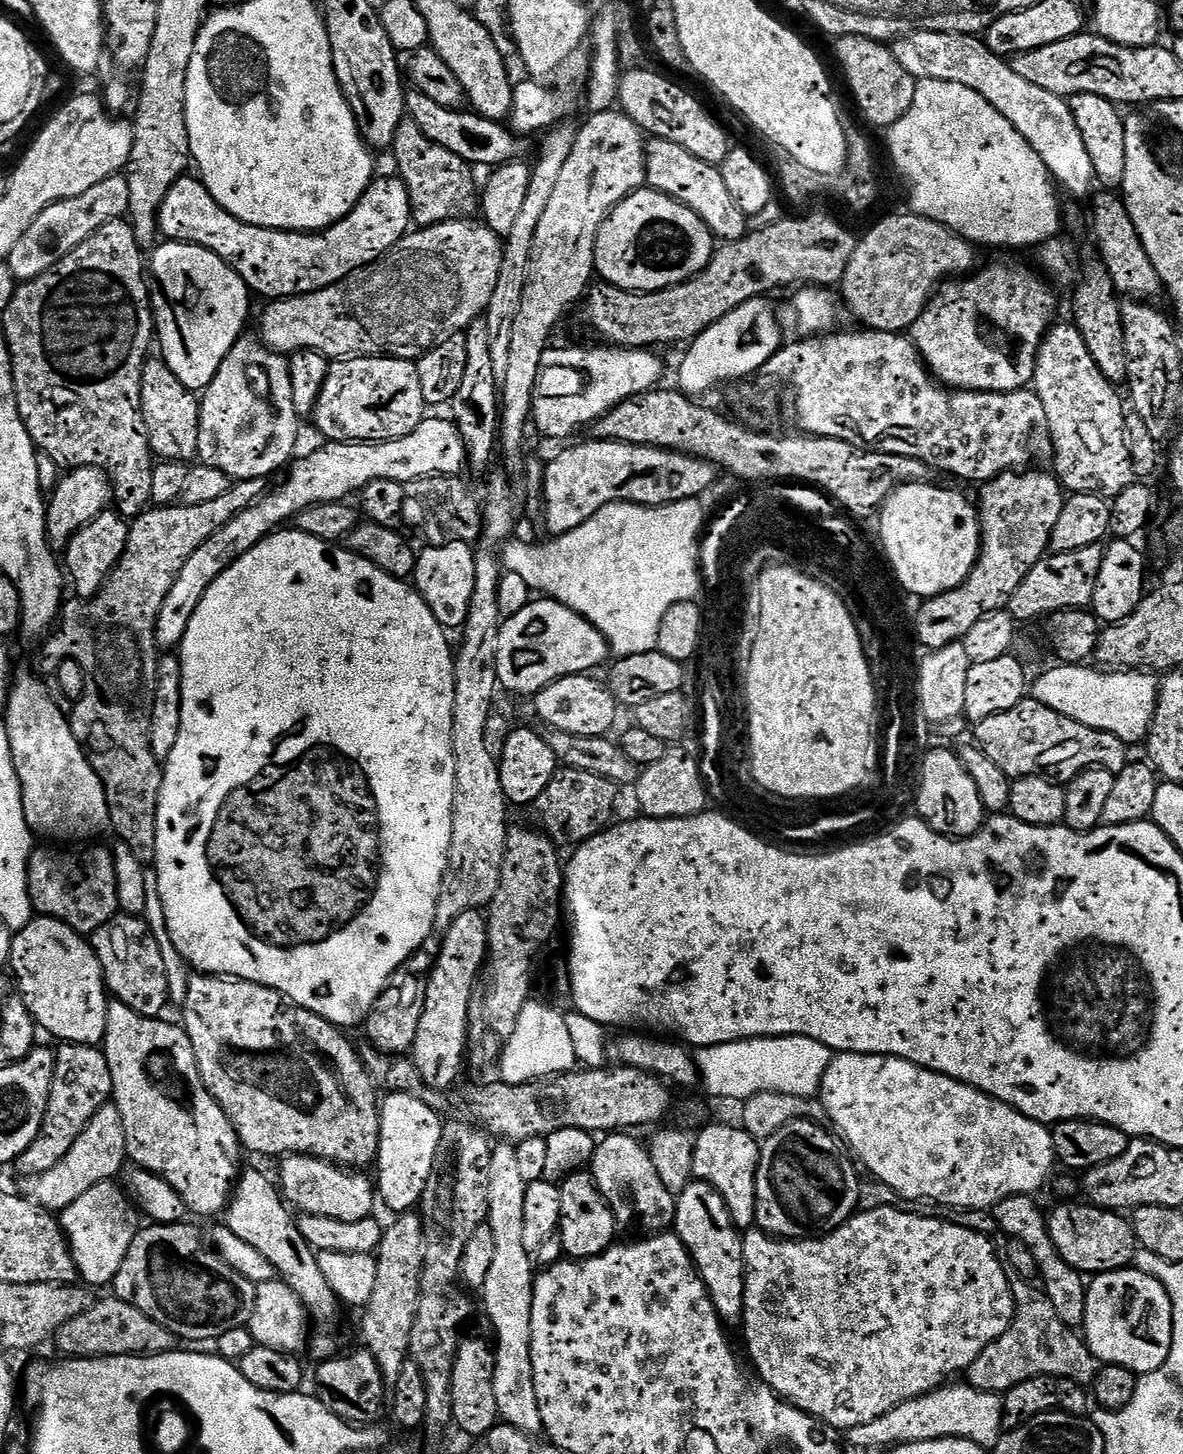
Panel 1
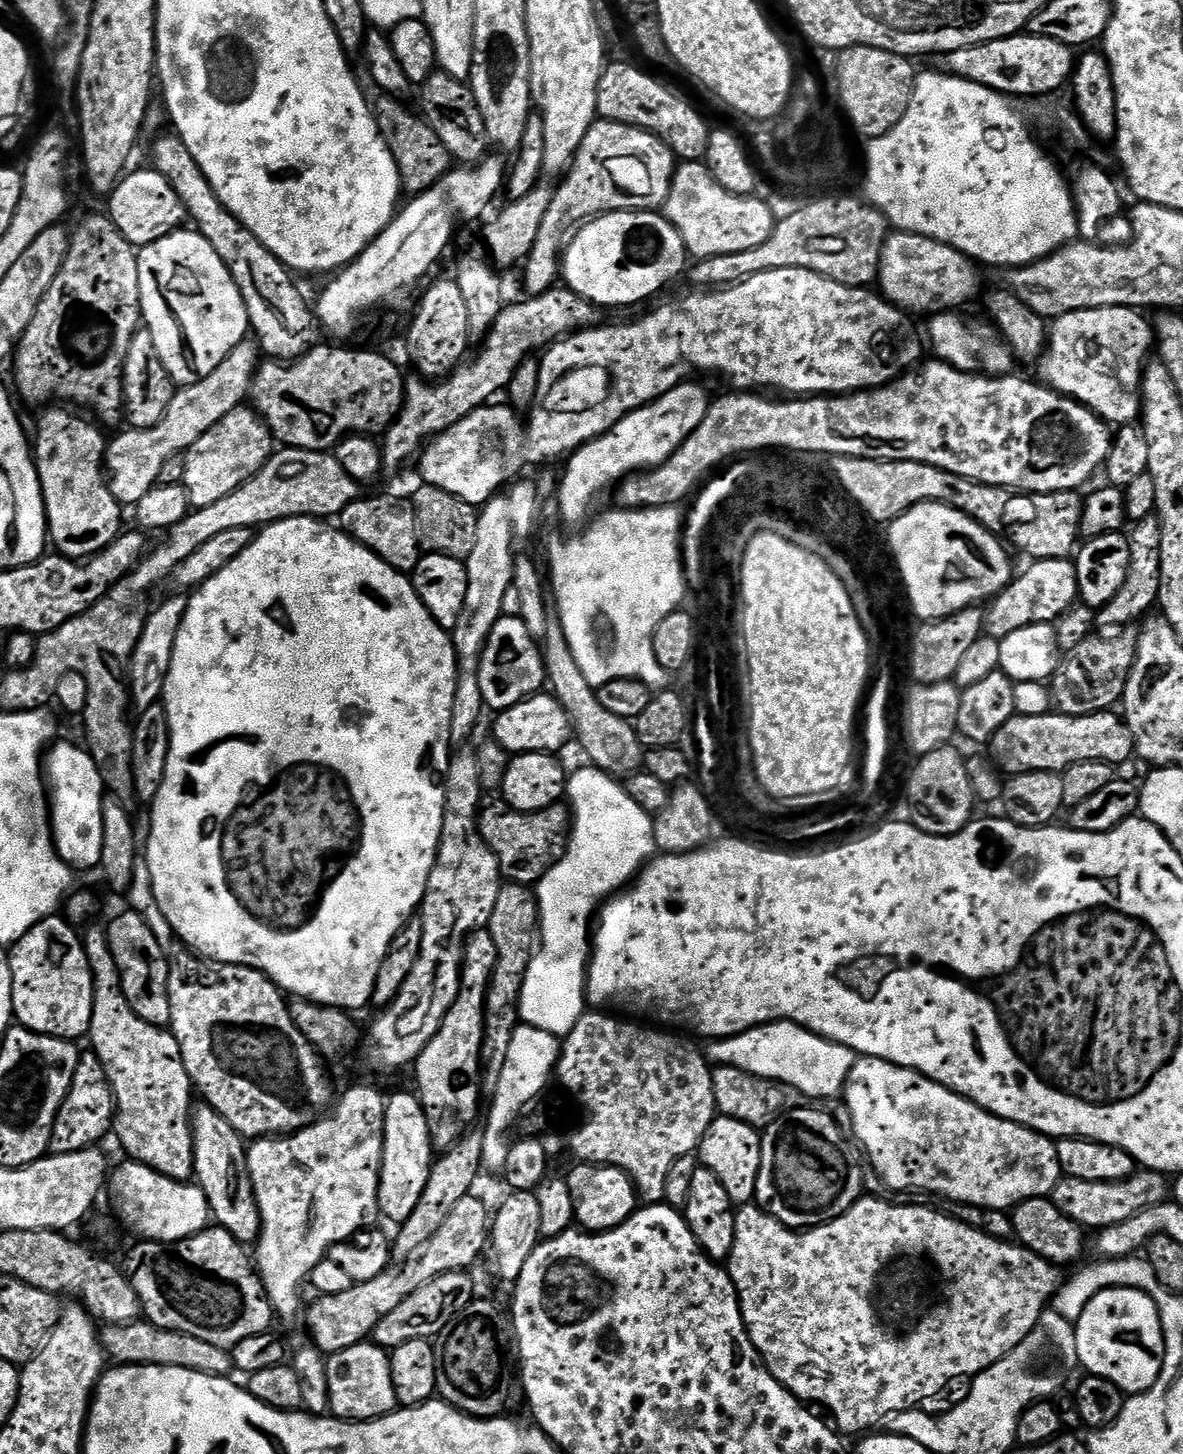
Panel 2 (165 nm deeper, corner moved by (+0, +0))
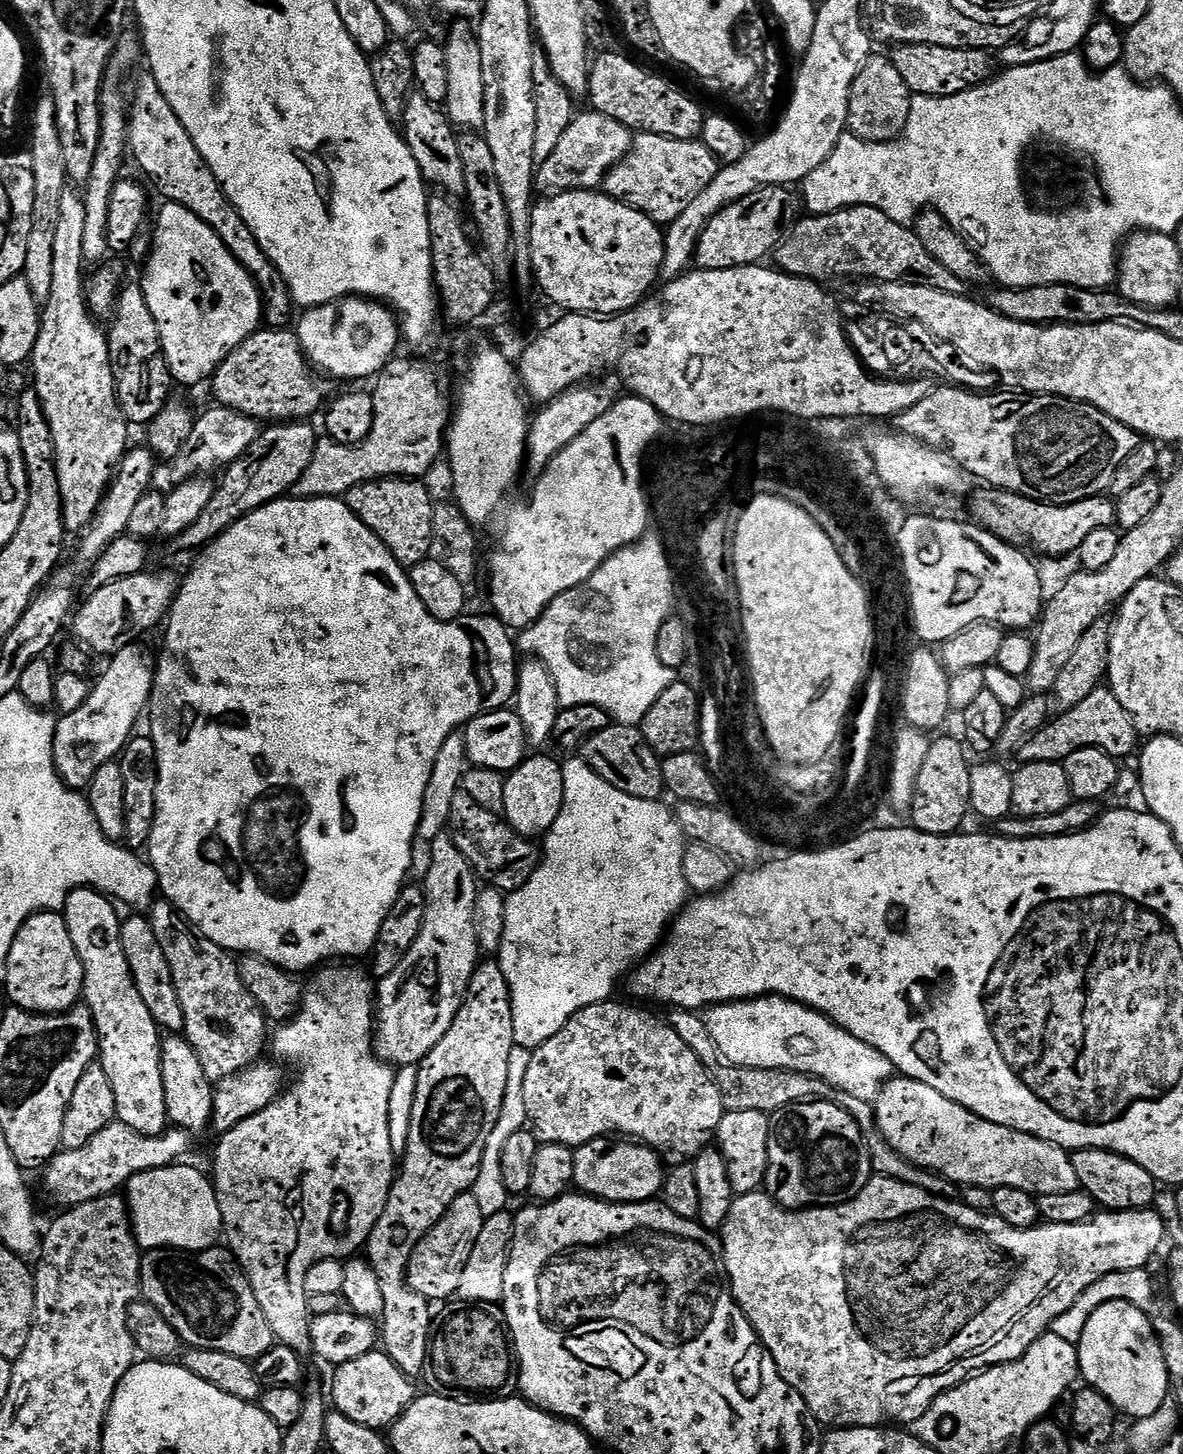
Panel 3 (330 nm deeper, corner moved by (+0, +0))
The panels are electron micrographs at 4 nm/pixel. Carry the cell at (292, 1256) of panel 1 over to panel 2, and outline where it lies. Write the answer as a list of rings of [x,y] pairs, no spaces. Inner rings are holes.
[[[200,1102],[192,1109],[192,1149],[194,1180],[206,1194],[211,1219],[241,1244],[251,1245],[259,1235],[259,1212],[248,1178],[245,1137],[236,1132],[222,1114]]]

